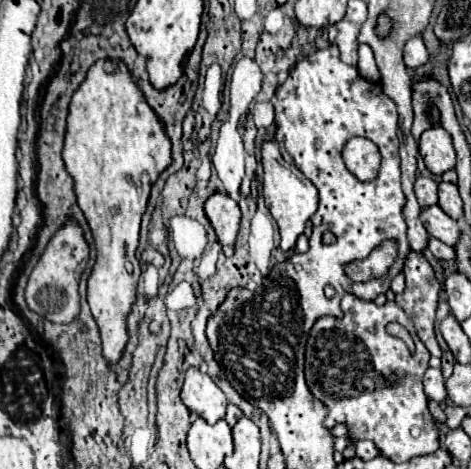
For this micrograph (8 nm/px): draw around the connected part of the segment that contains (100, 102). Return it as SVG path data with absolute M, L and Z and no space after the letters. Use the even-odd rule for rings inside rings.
M100 59L90 67L86 79L76 89L70 101L62 159L66 163L68 173L74 179L74 193L78 199L78 207L82 209L96 243L96 263L88 277L88 303L100 327L102 355L112 367L122 359L124 347L128 343L126 319L136 301L136 283L140 277L140 261L136 259L140 221L146 211L146 203L154 179L158 179L160 171L164 171L172 161L170 141L164 135L164 127L156 117L156 113L148 107L142 91L132 81L132 75L128 73L124 63Z

